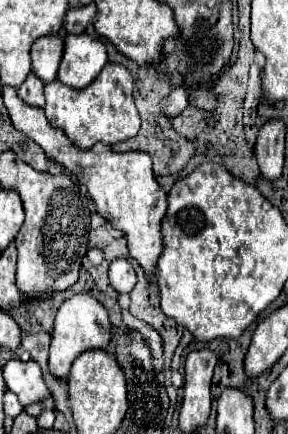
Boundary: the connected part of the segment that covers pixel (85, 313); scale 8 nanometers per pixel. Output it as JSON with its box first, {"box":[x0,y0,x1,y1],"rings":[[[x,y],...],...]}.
{"box":[49,292,111,378],"rings":[[[89,292],[73,294],[69,300],[65,300],[57,312],[53,334],[51,334],[51,348],[49,348],[49,370],[57,378],[65,378],[71,370],[71,364],[77,356],[81,356],[87,350],[105,350],[111,340],[111,322],[107,316],[107,310],[103,304],[91,296]]]}

